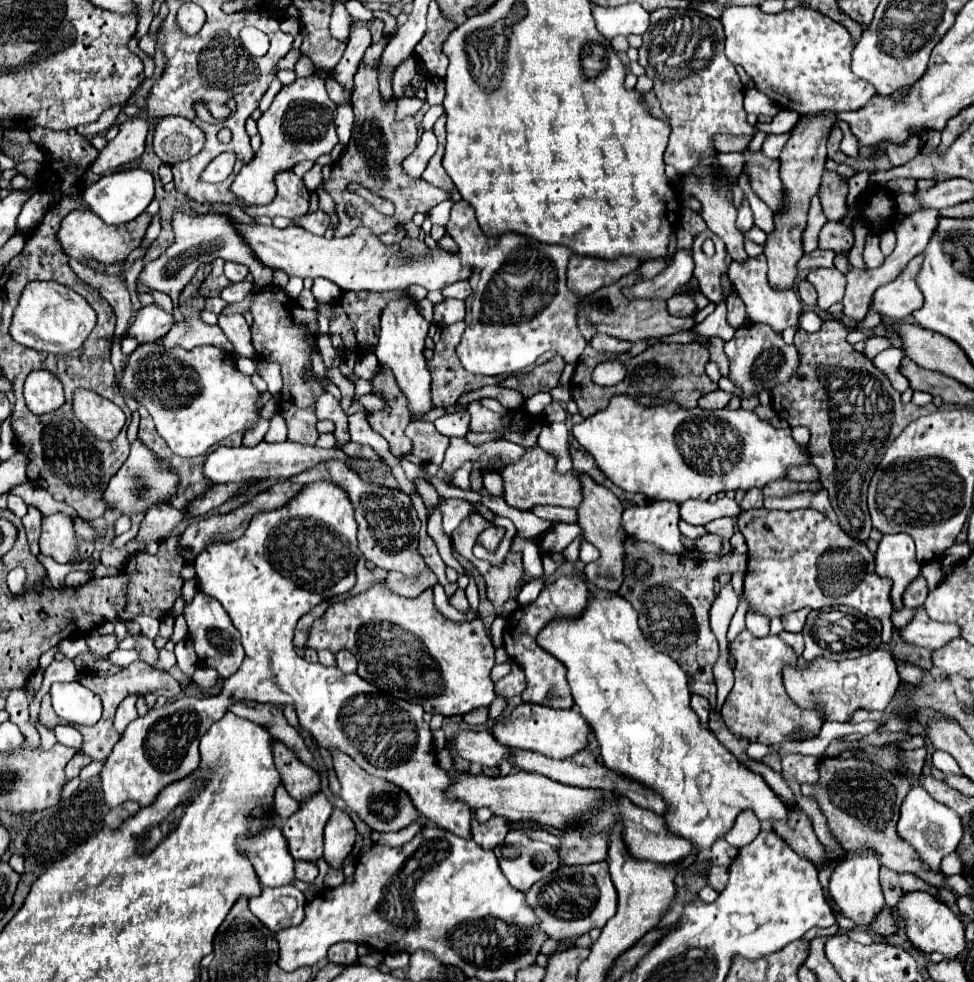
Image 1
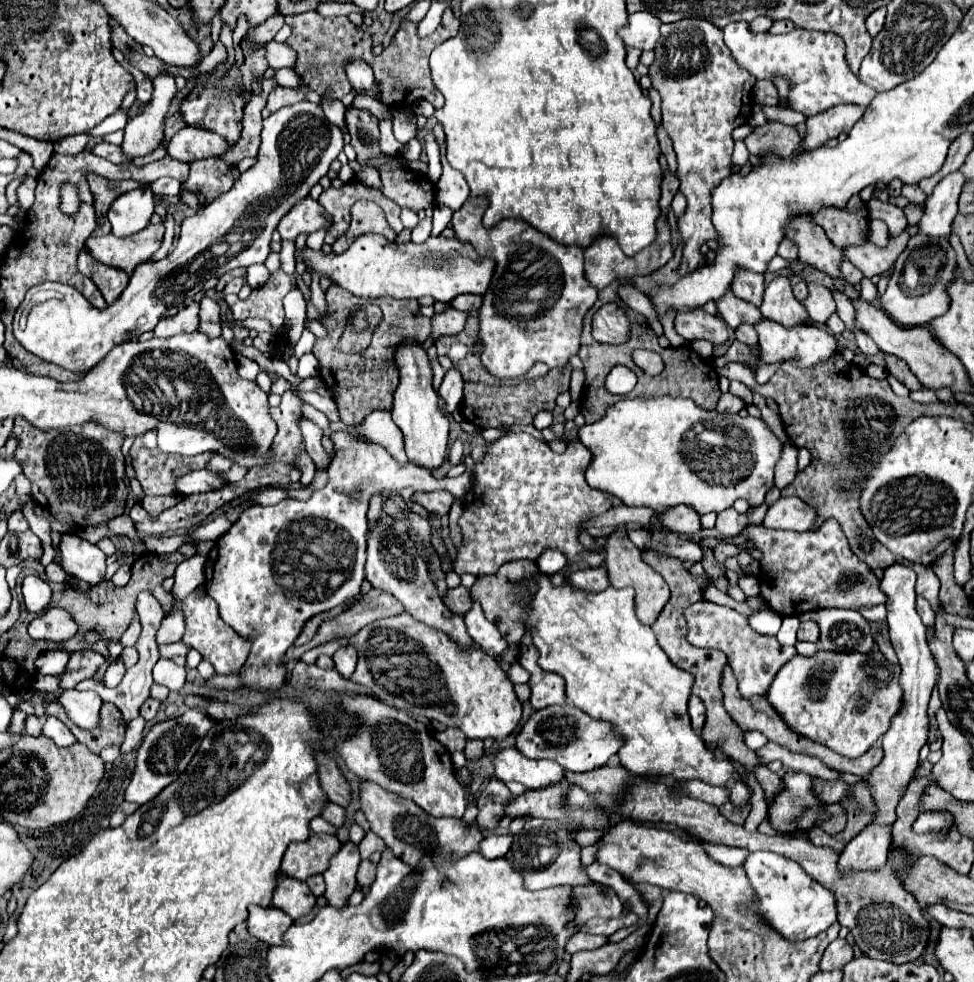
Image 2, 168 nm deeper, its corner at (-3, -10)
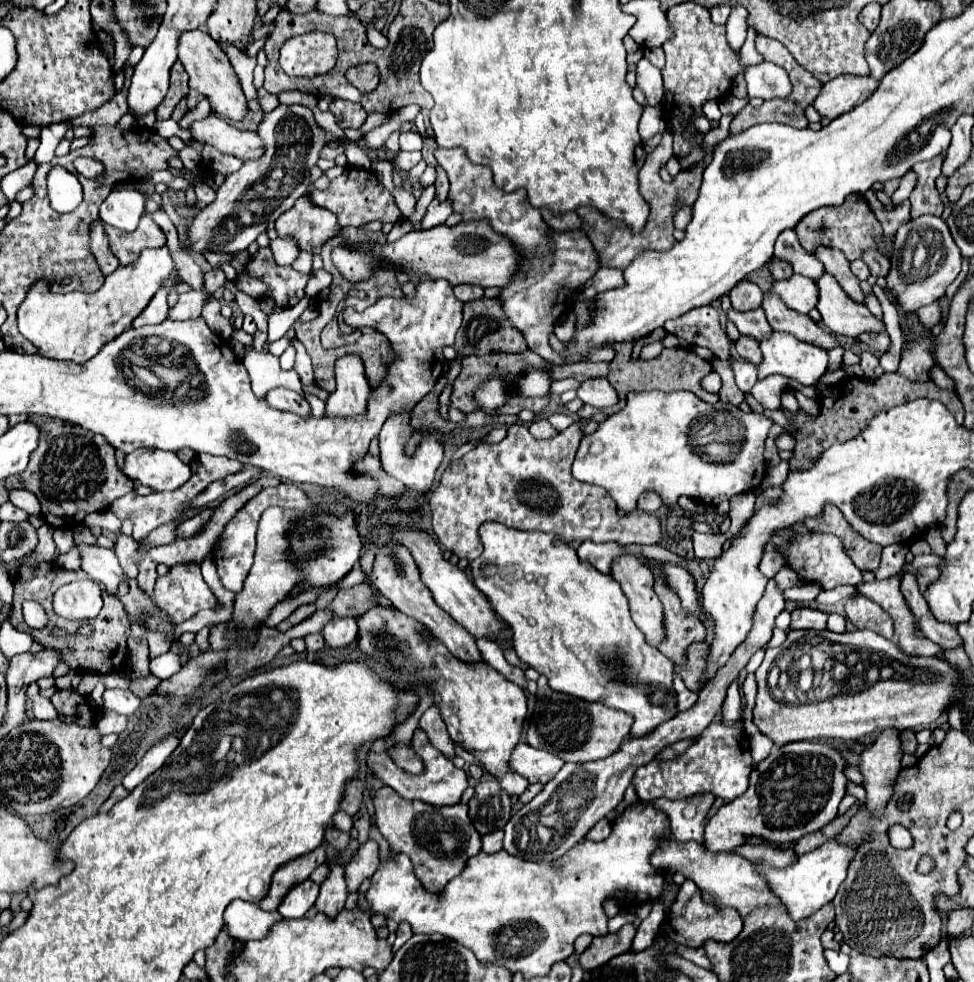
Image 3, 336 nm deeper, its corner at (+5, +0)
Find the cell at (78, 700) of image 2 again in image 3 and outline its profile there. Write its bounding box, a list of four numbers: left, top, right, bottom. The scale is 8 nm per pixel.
[103,689,141,715]

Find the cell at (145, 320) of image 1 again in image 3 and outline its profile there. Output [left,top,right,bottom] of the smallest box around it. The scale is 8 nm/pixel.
[167,289,207,321]

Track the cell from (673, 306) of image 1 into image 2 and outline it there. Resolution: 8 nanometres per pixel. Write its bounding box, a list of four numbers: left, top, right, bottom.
[675,309,729,345]

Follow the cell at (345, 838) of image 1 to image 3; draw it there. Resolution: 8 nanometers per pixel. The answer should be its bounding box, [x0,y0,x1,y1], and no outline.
[315,861,347,917]

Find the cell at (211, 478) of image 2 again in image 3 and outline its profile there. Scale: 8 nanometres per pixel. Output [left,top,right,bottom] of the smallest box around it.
[123,449,191,491]

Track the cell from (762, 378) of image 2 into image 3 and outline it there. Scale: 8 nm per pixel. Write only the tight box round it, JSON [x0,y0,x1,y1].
[751,375,789,409]

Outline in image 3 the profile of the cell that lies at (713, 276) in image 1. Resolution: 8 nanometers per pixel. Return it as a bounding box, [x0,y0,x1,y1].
[727,307,771,341]

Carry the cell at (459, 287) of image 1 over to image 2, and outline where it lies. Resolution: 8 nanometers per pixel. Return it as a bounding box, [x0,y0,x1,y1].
[451,295,483,313]

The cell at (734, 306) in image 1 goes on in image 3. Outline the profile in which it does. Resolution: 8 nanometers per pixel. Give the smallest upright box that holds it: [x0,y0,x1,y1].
[735,335,759,363]

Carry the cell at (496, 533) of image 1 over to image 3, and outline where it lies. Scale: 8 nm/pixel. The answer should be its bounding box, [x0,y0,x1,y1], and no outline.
[431,423,661,561]

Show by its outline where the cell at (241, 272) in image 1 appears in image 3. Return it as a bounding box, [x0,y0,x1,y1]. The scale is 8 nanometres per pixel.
[203,269,227,293]

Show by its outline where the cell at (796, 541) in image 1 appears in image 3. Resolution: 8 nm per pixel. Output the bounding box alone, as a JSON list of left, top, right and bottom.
[777,533,863,589]

